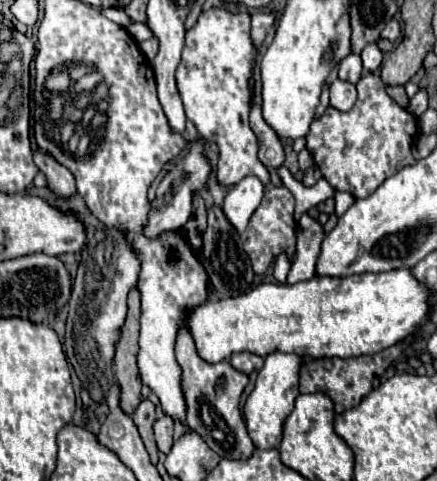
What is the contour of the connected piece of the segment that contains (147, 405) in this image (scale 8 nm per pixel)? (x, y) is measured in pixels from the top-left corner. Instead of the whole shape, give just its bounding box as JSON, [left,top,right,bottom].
[132,399,158,463]

